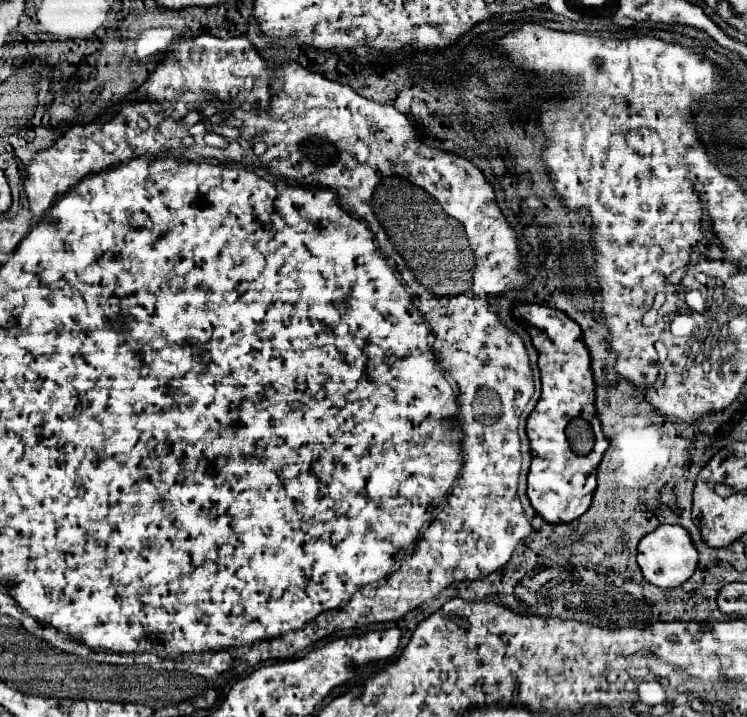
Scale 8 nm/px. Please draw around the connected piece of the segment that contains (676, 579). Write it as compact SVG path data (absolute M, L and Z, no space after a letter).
M662 524L654 532L646 534L638 544L638 564L644 578L660 588L676 588L684 584L698 566L698 550L692 544L690 534L682 526Z

